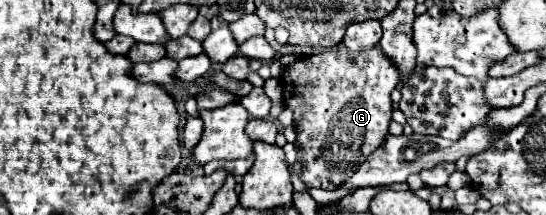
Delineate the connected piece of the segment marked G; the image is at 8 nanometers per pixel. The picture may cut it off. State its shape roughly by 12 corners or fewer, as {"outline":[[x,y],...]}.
{"outline":[[342,44],[284,66],[300,180],[336,190],[384,142],[400,72]]}

